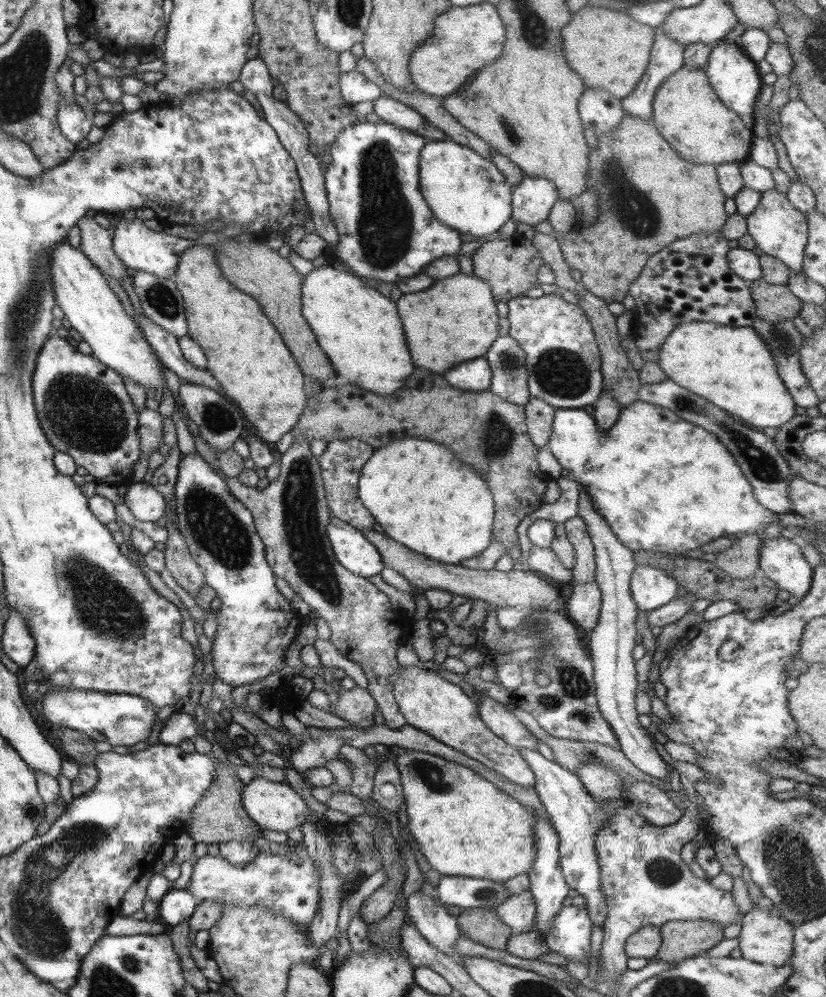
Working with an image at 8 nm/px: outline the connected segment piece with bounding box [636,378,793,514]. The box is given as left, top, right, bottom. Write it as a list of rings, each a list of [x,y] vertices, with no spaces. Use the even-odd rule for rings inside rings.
[[[667,378],[658,383],[640,385],[636,398],[640,402],[673,411],[682,420],[694,426],[701,426],[703,430],[713,434],[713,437],[717,436],[717,441],[729,450],[729,454],[732,455],[735,463],[739,466],[743,477],[751,485],[755,501],[761,507],[775,514],[793,513],[793,507],[791,507],[791,501],[789,501],[790,467],[779,455],[779,448],[775,441],[764,436],[761,430],[745,428],[745,424],[738,417],[725,414],[717,406],[689,393]]]

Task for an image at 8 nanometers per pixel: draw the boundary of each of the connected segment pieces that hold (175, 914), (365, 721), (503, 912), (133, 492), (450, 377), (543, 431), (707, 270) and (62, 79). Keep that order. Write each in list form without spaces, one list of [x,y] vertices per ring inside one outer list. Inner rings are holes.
[[[171,888],[157,904],[156,920],[172,927],[177,926],[194,914],[196,904],[192,894],[184,889]]]
[[[357,685],[349,690],[339,690],[333,714],[353,727],[370,727],[374,724],[375,701],[367,689]]]
[[[530,890],[510,896],[494,909],[496,918],[510,926],[513,934],[527,933],[527,928],[534,920],[535,906]]]
[[[141,480],[138,483],[130,482],[125,487],[123,494],[123,502],[131,511],[131,514],[141,522],[155,521],[165,512],[165,499],[151,486]]]
[[[484,356],[465,360],[451,370],[445,372],[443,376],[455,389],[469,391],[473,393],[490,391],[489,380],[491,371]]]
[[[532,396],[523,408],[526,417],[526,432],[530,441],[538,448],[547,446],[555,409]]]
[[[720,230],[697,232],[670,242],[655,254],[649,255],[647,262],[637,278],[629,285],[628,290],[629,296],[635,301],[630,334],[635,342],[635,350],[644,361],[656,362],[659,344],[663,344],[669,330],[673,330],[681,322],[715,322],[723,326],[751,327],[757,319],[749,283],[739,278],[727,264],[726,254],[730,249],[727,241]]]
[[[61,65],[55,75],[55,82],[59,88],[59,109],[57,109],[57,124],[61,134],[75,145],[79,140],[85,139],[91,130],[91,117],[81,111],[75,103],[73,92],[74,75],[69,67]]]

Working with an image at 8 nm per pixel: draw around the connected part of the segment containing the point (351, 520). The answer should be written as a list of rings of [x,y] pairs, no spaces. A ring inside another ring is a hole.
[[[337,439],[326,444],[325,451],[317,458],[320,467],[322,485],[325,492],[326,505],[330,516],[342,520],[352,528],[362,530],[378,530],[374,518],[361,504],[357,494],[358,478],[361,468],[371,457],[374,448],[357,439]]]

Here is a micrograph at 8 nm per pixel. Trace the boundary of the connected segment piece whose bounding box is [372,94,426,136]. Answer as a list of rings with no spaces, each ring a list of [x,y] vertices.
[[[377,96],[373,100],[373,114],[376,114],[380,120],[393,124],[395,128],[407,130],[407,132],[415,132],[423,136],[426,120],[421,114],[411,109],[411,107],[395,100],[395,97]]]

